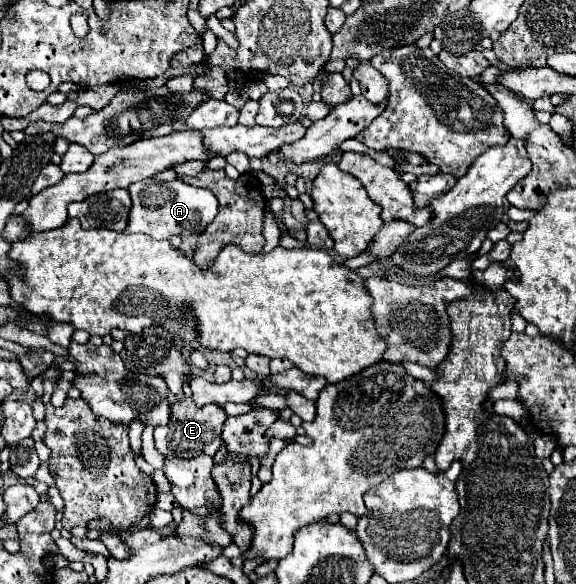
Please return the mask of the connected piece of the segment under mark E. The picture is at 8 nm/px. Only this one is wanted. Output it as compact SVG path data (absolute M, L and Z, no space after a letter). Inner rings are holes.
M192 397L172 403L170 423L154 429L154 445L162 455L176 455L182 459L192 459L196 455L214 455L220 447L220 433L226 421L226 413L220 405L196 407Z

